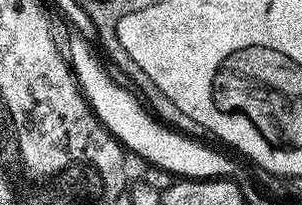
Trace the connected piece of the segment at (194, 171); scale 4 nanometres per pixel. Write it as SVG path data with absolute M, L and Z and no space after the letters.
M52 19L50 26L52 39L61 49L62 54L68 58L73 73L77 77L77 82L80 84L93 113L124 149L127 149L131 154L132 152L137 154L141 159L157 168L175 174L173 176L177 178L196 181L225 179L236 182L244 179L245 170L235 161L223 153L201 144L202 141L184 135L153 117L131 90L130 93L127 89L119 86L105 72L93 56L89 48L90 43L86 39L72 34L69 24L64 19Z

